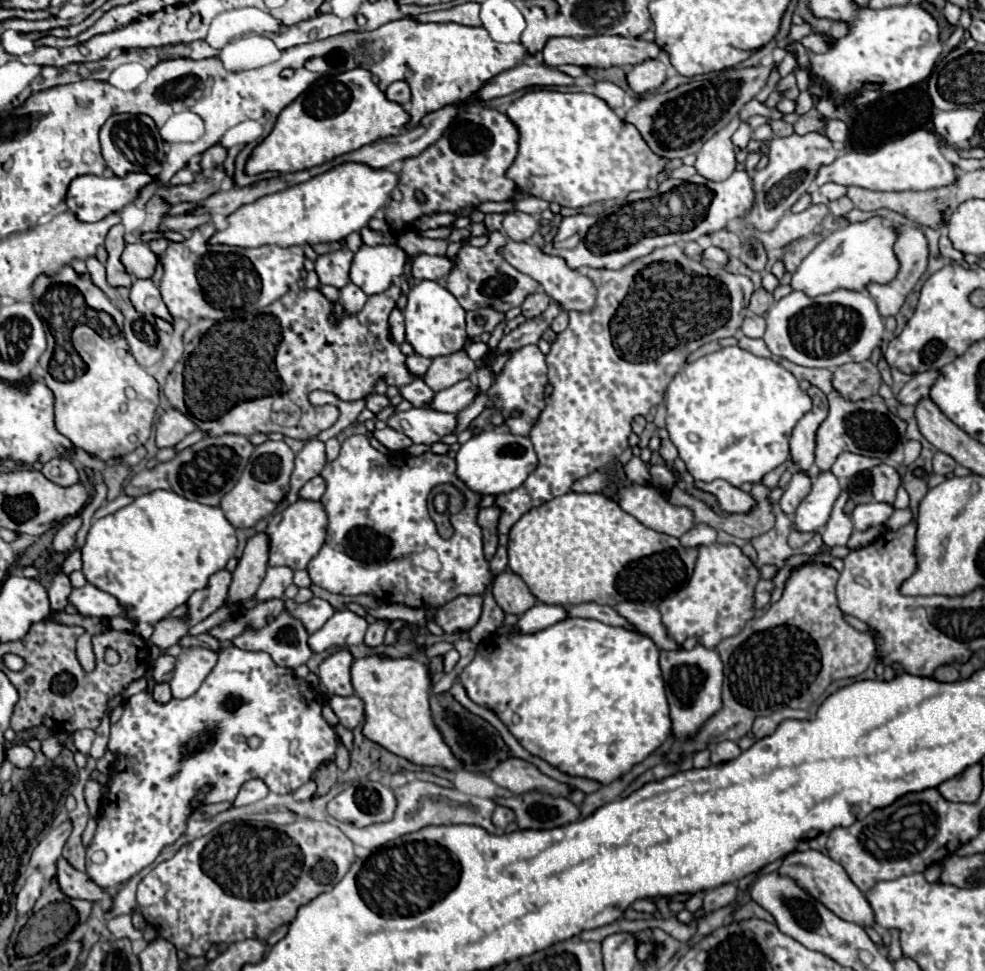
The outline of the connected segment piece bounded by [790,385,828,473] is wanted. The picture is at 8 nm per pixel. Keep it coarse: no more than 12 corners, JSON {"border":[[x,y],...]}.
{"border":[[808,389],[812,409],[798,421],[790,439],[794,469],[810,473],[816,429],[828,415],[826,395]]}

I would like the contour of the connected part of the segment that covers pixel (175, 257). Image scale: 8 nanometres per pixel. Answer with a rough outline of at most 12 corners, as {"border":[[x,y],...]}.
{"border":[[216,227],[160,255],[172,317],[232,319],[302,277],[300,245],[212,245]]}

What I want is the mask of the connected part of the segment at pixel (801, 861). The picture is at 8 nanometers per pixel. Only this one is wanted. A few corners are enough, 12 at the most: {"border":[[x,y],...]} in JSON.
{"border":[[794,851],[778,873],[832,913],[876,927],[868,899],[820,851]]}

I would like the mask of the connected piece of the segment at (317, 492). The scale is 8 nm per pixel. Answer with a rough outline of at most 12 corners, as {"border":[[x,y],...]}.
{"border":[[318,477],[300,489],[298,497],[320,501],[326,489],[324,479]]}

